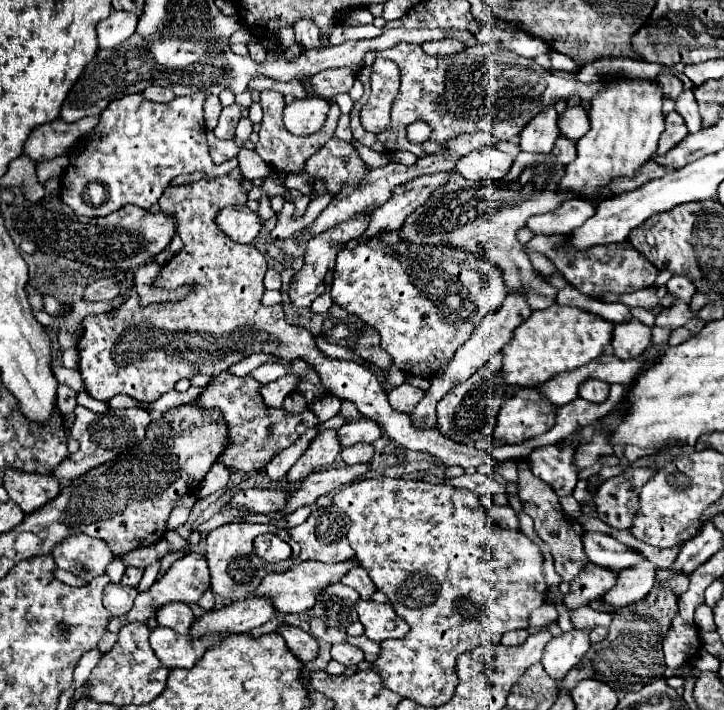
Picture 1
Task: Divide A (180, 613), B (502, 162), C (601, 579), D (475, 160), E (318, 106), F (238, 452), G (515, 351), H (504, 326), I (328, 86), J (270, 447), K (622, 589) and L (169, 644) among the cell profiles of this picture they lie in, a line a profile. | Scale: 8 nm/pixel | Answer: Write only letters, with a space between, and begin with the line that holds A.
A
B D
C
E
F J
G
H
I
K
L

